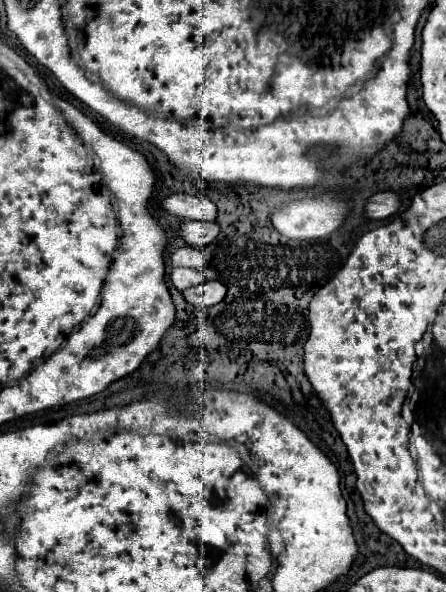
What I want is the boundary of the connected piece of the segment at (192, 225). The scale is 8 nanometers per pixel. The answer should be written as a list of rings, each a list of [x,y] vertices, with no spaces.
[[[184,221],[180,227],[180,237],[192,247],[210,245],[220,233],[218,223],[202,223],[202,221]]]

